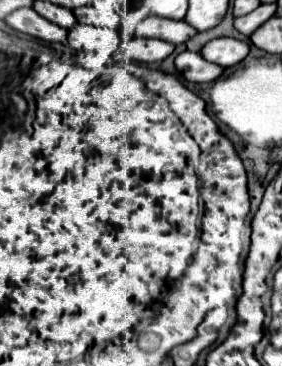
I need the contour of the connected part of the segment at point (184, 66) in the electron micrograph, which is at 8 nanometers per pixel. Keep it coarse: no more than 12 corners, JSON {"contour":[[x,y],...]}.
{"contour":[[199,52],[175,58],[177,70],[189,82],[213,82],[223,66]]}

